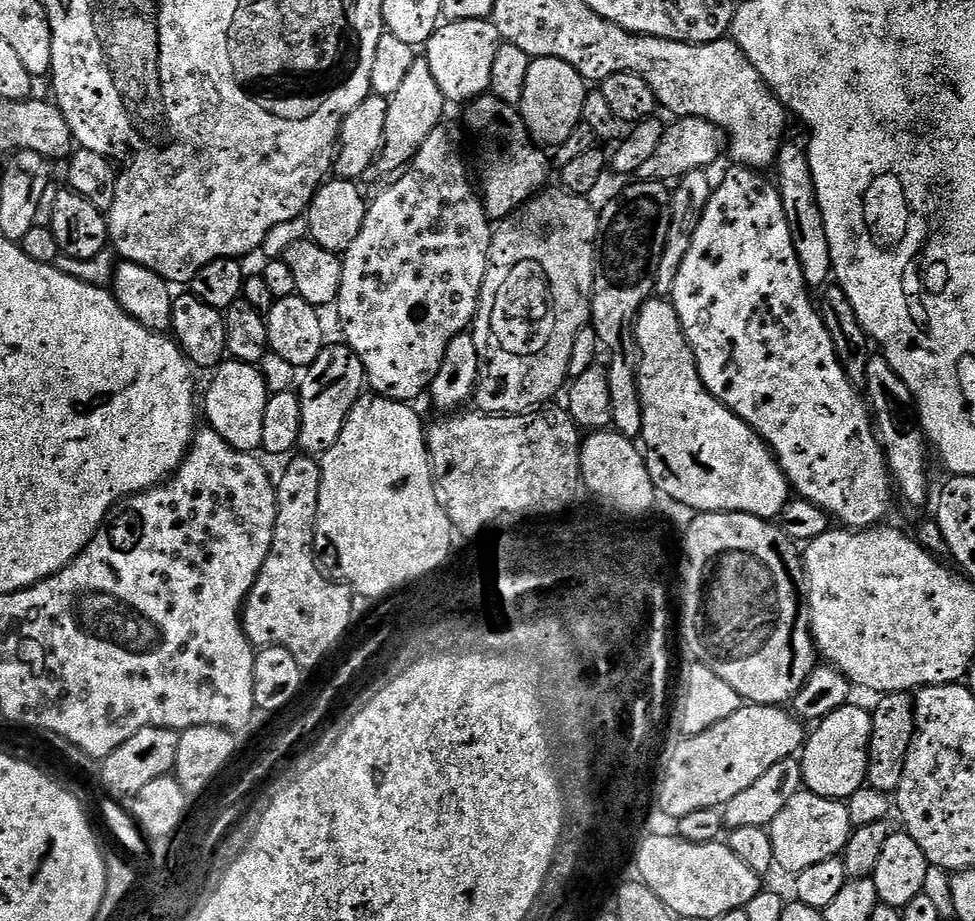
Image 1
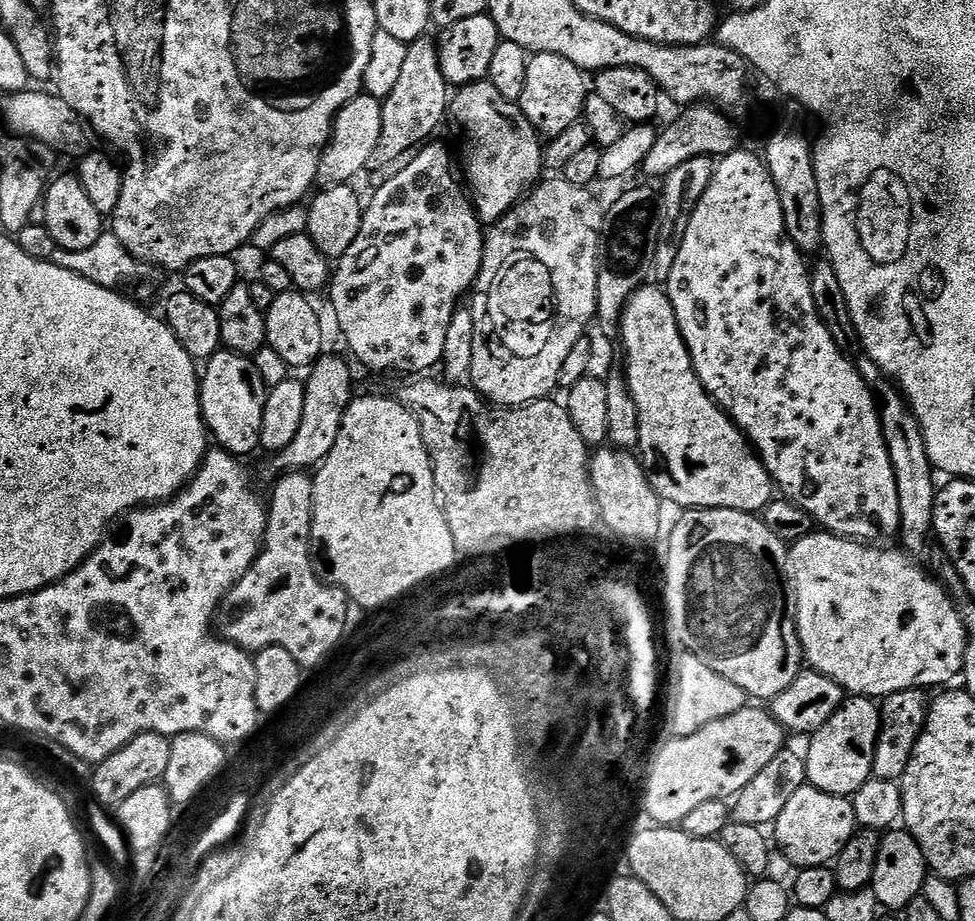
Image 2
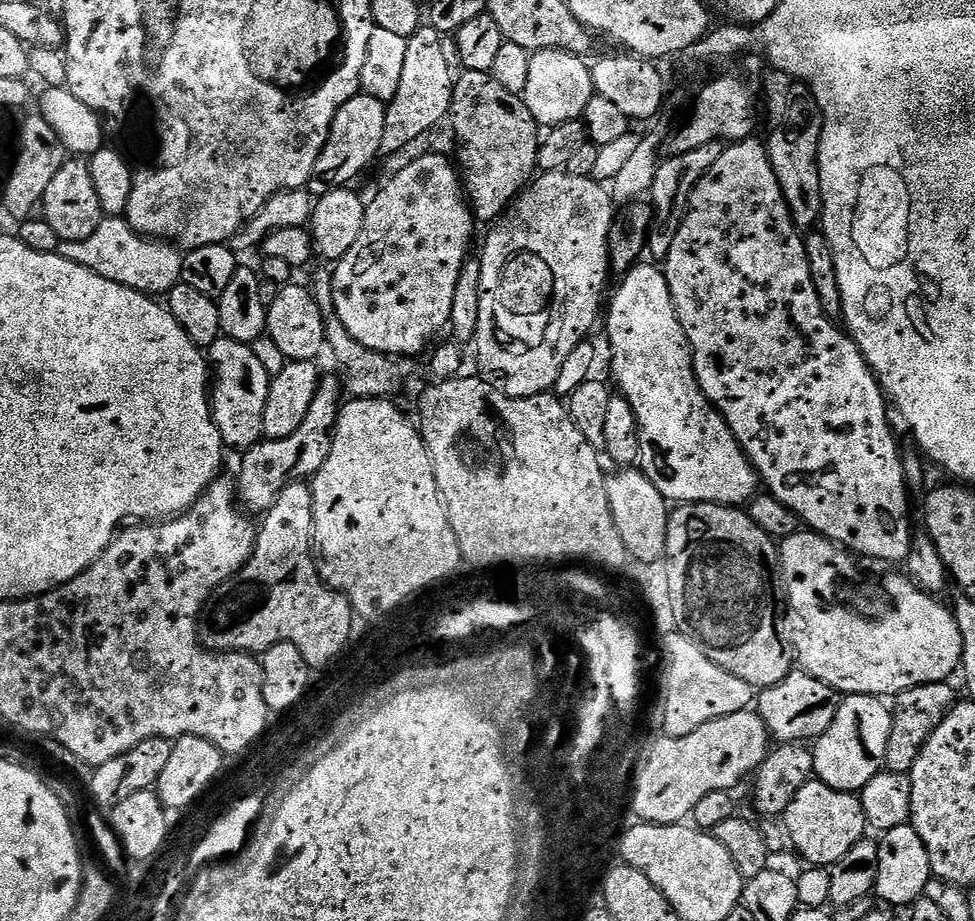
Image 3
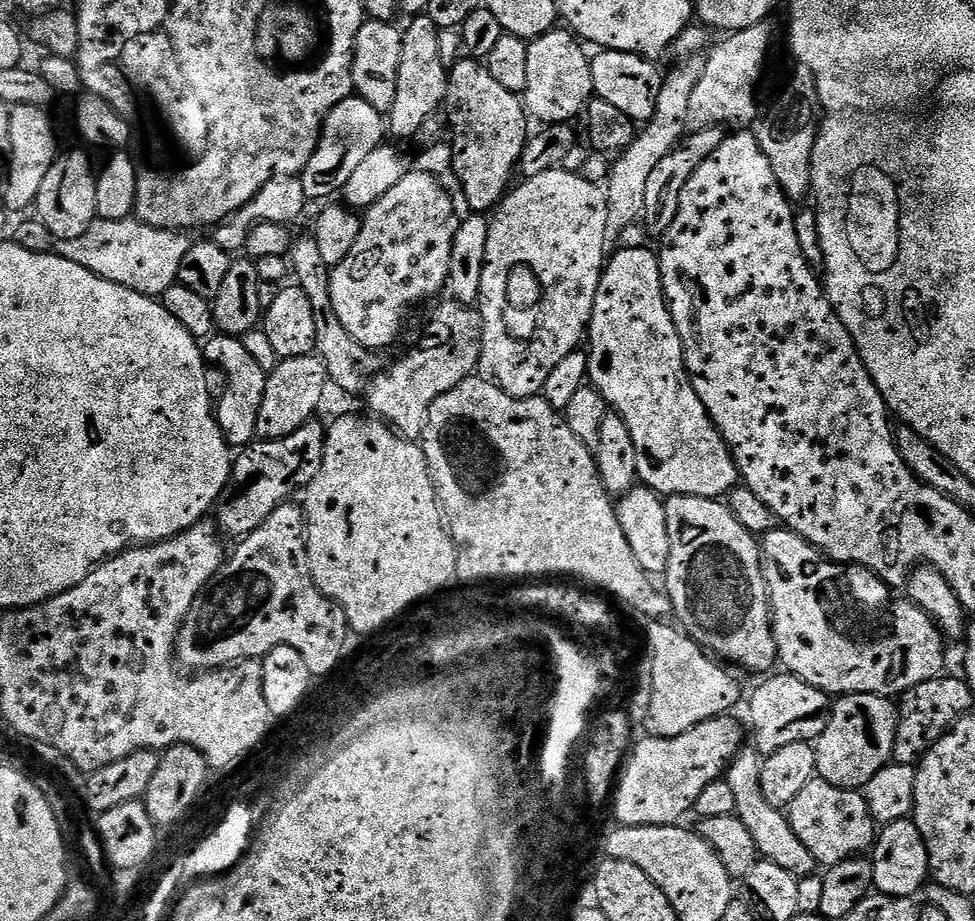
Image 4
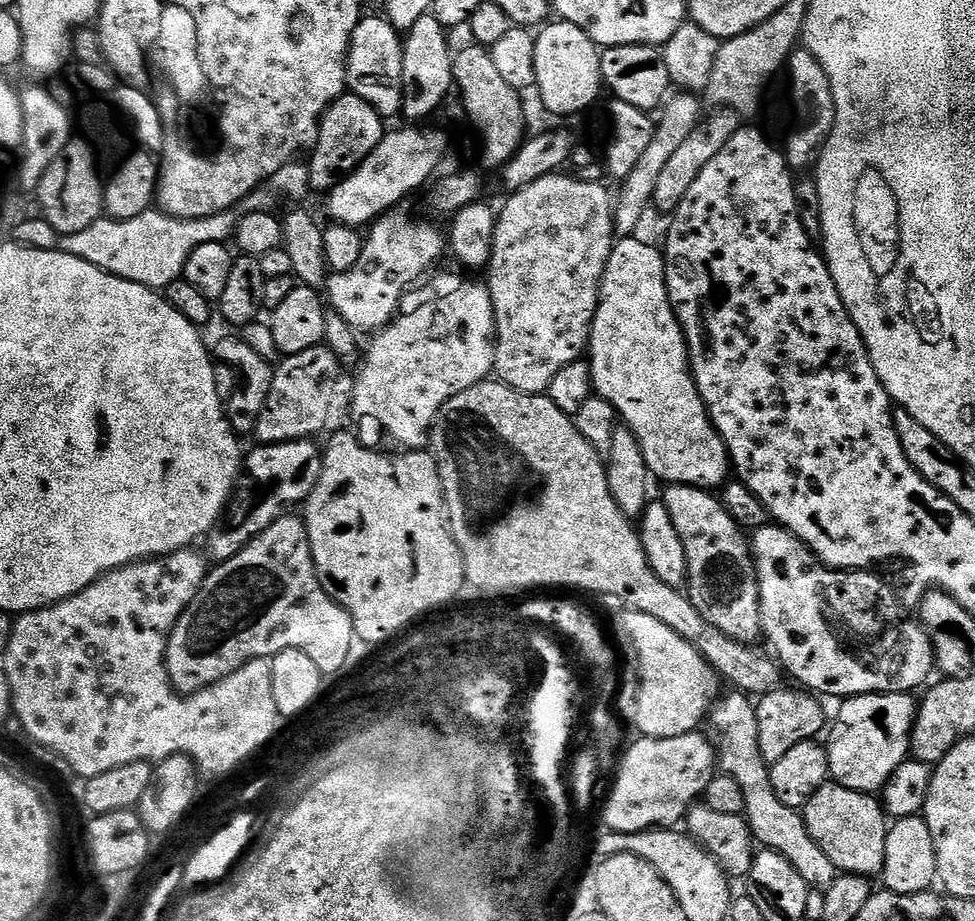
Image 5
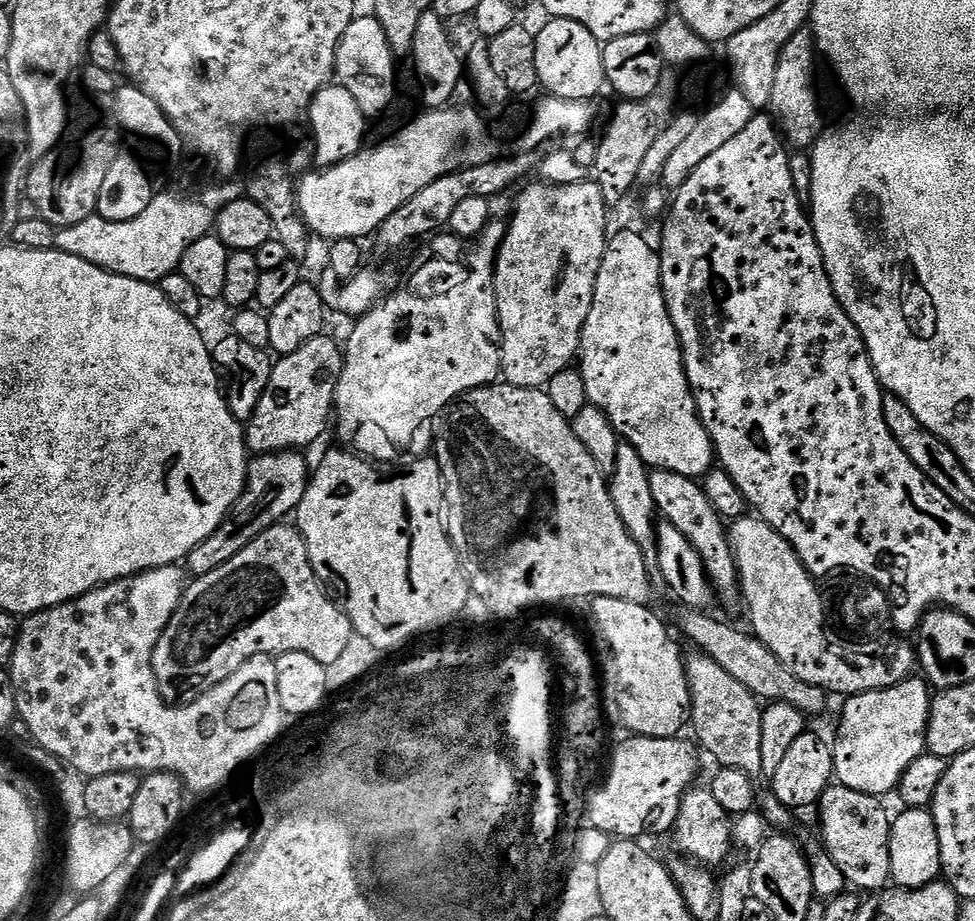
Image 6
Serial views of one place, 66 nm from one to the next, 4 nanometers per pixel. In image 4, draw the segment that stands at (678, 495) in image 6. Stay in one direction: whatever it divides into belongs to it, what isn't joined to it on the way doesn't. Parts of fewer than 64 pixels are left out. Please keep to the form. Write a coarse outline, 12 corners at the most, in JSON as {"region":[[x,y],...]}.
{"region":[[701,496],[664,500],[679,627],[777,667],[762,544]]}

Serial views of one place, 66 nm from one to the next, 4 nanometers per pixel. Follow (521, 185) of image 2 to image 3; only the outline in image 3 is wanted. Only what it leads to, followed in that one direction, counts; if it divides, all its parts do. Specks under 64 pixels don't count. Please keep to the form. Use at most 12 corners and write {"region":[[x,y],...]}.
{"region":[[491,73],[453,83],[448,126],[473,217],[537,173],[539,125]]}

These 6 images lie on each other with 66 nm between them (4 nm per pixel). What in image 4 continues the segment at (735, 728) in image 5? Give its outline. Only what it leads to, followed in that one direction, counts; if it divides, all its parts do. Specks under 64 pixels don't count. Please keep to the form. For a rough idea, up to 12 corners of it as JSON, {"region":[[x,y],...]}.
{"region":[[761,753],[728,765],[735,816],[763,859],[797,878],[817,875],[814,854],[764,793]]}

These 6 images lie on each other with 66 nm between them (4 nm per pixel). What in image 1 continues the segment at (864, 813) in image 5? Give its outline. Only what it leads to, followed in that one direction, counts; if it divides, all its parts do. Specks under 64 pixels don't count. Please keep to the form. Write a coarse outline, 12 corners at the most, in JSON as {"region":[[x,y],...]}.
{"region":[[796,792],[767,830],[789,874],[840,856],[845,801]]}

